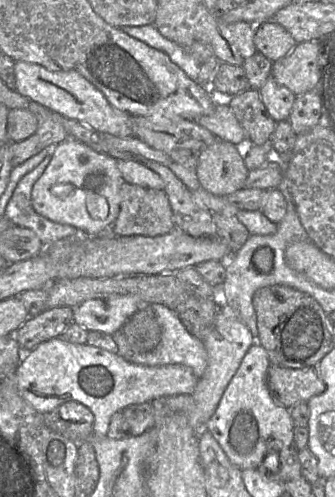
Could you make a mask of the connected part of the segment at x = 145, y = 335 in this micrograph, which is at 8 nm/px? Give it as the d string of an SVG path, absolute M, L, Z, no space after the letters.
M150 306L137 310L120 329L138 353L152 352L161 341L161 327Z

